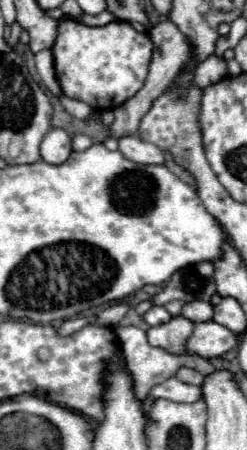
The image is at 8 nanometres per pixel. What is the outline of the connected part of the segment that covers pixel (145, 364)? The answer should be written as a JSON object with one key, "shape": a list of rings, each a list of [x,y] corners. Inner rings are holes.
{"shape":[[[116,327],[116,337],[118,337],[118,343],[120,343],[120,351],[126,359],[126,365],[128,365],[128,371],[132,373],[132,379],[134,379],[134,397],[138,401],[144,401],[148,397],[148,391],[158,385],[160,381],[166,381],[168,377],[172,377],[176,373],[176,369],[180,367],[192,367],[192,369],[200,369],[202,375],[208,375],[212,373],[212,365],[210,361],[202,359],[200,355],[180,355],[180,357],[172,357],[170,353],[164,353],[164,349],[156,349],[152,345],[148,345],[148,339],[146,339],[146,331],[140,329],[140,327]]]}

